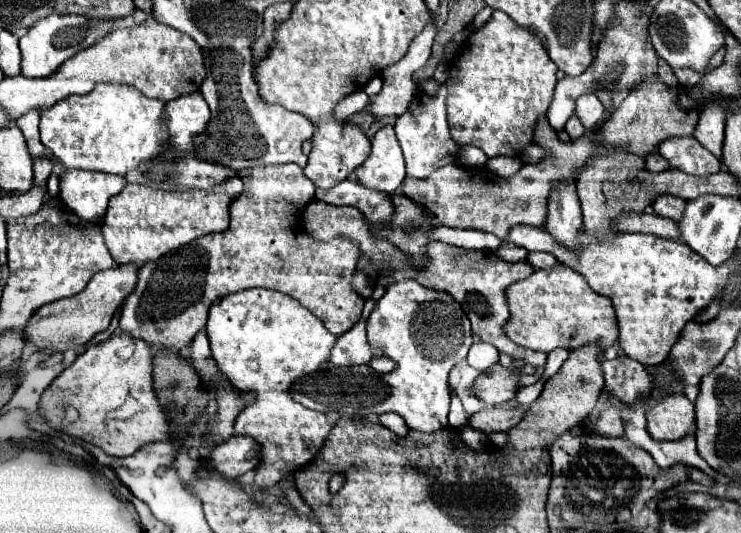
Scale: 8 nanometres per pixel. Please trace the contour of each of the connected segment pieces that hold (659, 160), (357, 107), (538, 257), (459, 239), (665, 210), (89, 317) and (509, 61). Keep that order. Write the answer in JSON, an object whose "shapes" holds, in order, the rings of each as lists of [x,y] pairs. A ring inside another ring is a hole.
{"shapes":[[[[658,152],[646,156],[645,168],[653,173],[666,170],[668,166],[668,162]]],[[[363,90],[353,92],[353,94],[345,96],[345,98],[335,106],[333,118],[335,118],[335,120],[347,120],[351,114],[361,112],[367,104],[369,104],[369,96],[367,96]]],[[[531,252],[527,258],[535,268],[553,268],[557,262],[557,258],[553,258],[553,254],[547,252]]],[[[439,226],[435,230],[429,230],[429,236],[433,240],[441,240],[445,244],[453,244],[459,248],[471,248],[471,250],[495,252],[501,246],[501,240],[497,236],[481,232],[481,230],[459,230],[459,228]]],[[[659,194],[653,202],[653,210],[659,214],[659,216],[665,216],[665,218],[681,218],[683,210],[685,210],[685,200],[683,198],[677,198],[677,196],[669,196],[669,194]]],[[[123,264],[119,268],[109,268],[95,274],[91,282],[77,296],[61,298],[57,302],[41,306],[23,328],[25,342],[35,344],[37,350],[55,350],[55,352],[65,352],[67,348],[71,348],[71,342],[87,344],[95,334],[103,332],[109,326],[113,312],[135,290],[135,284],[137,284],[135,264]]],[[[495,10],[489,22],[473,32],[449,62],[447,118],[459,146],[477,146],[489,158],[517,156],[533,142],[533,126],[547,112],[557,84],[557,66],[529,30]]]]}

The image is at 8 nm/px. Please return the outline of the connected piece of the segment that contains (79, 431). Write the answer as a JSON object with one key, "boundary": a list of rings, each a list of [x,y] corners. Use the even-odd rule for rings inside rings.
{"boundary":[[[125,332],[113,334],[97,346],[89,346],[51,382],[39,400],[39,414],[51,428],[91,442],[109,456],[123,458],[145,444],[167,440],[169,422],[153,392],[151,360],[151,346],[147,342],[135,340]],[[69,406],[79,412],[79,418],[63,426],[65,408]]]}

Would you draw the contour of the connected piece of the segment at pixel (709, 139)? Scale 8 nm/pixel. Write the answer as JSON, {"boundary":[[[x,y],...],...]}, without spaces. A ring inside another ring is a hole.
{"boundary":[[[707,102],[701,108],[697,128],[693,136],[717,158],[721,158],[721,144],[723,144],[723,128],[725,128],[725,110],[721,102]]]}

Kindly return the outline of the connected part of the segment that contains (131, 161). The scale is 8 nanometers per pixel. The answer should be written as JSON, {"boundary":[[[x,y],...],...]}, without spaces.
{"boundary":[[[97,84],[89,94],[63,98],[61,102],[55,102],[49,110],[43,110],[39,132],[41,132],[41,142],[65,168],[127,176],[127,172],[143,166],[147,160],[153,160],[157,158],[157,154],[161,154],[163,150],[161,146],[165,144],[167,136],[165,126],[161,126],[161,116],[163,116],[161,100],[151,100],[143,96],[139,90],[129,86]]]}

